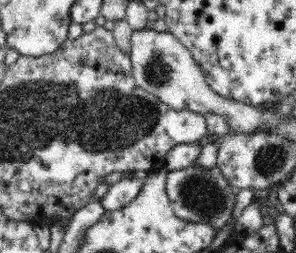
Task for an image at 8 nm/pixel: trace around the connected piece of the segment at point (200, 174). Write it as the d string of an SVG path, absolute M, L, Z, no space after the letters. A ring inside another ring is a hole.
M194 163L177 171L169 171L166 181L166 194L175 215L189 222L207 222L220 232L223 227L235 227L231 223L236 196L239 190L233 188L227 181L225 174L217 166L205 169L202 166L194 166Z

